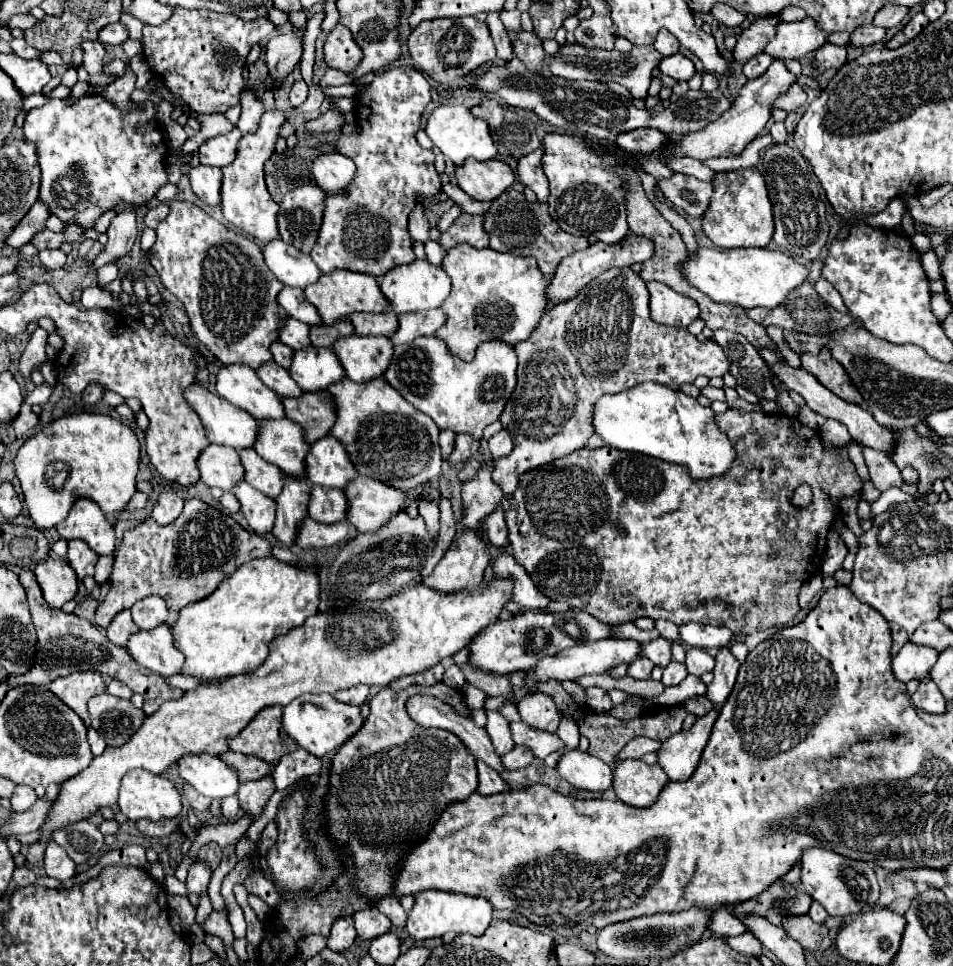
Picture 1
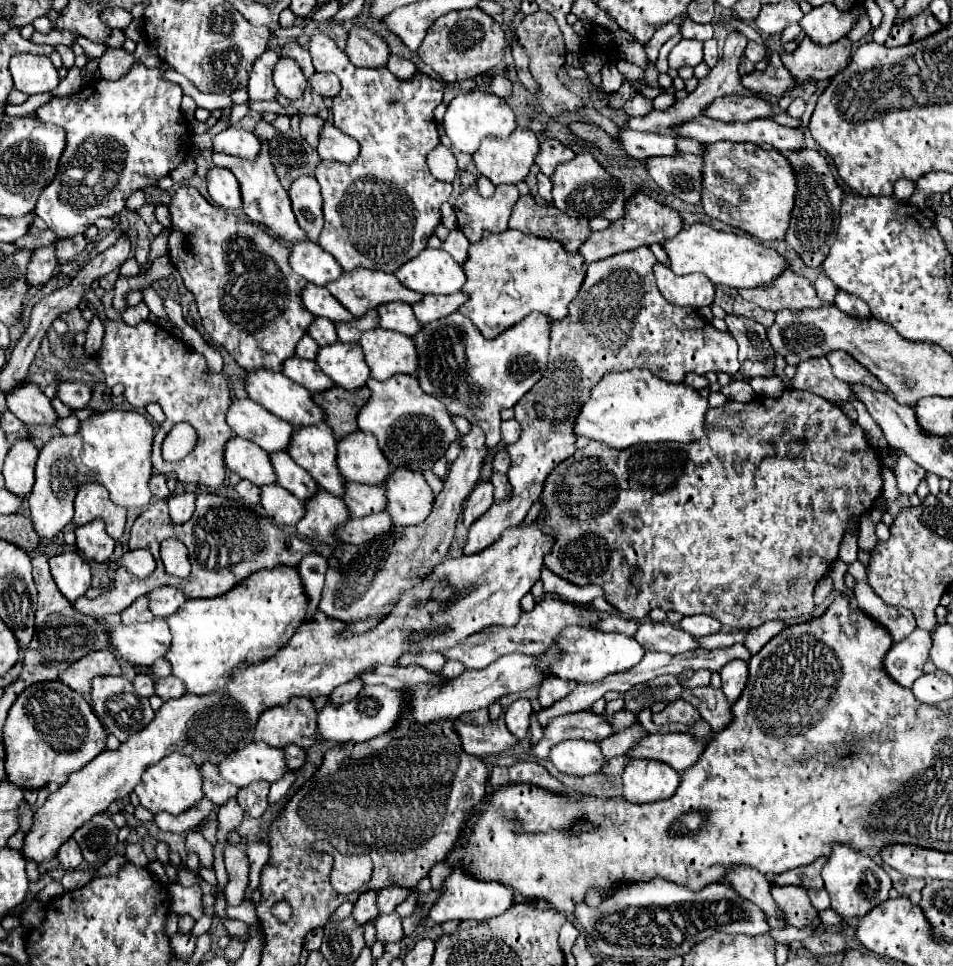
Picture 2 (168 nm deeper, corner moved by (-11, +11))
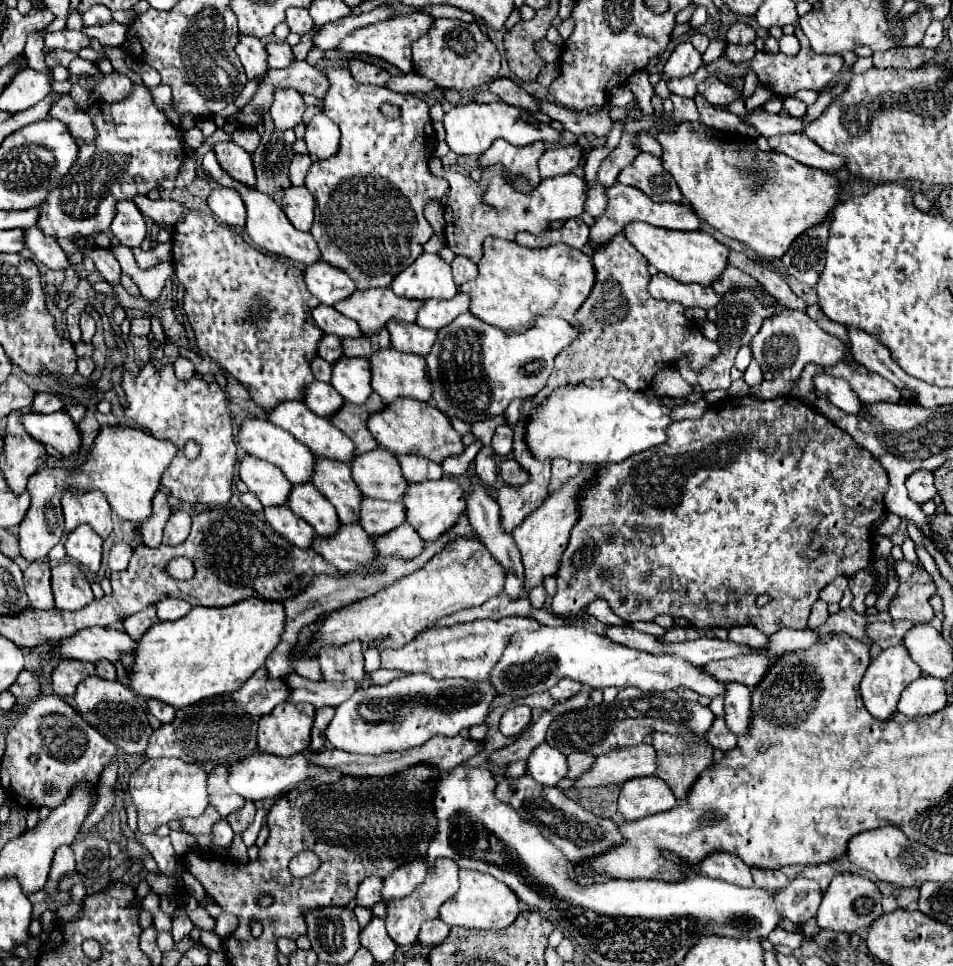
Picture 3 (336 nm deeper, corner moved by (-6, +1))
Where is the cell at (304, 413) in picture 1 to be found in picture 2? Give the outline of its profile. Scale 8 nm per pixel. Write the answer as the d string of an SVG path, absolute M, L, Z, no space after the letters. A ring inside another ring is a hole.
M331 387L323 393L315 393L313 399L323 409L325 423L333 429L335 437L341 439L347 433L357 431L355 417L359 409L367 403L369 389L359 387L355 391L343 391L341 387Z

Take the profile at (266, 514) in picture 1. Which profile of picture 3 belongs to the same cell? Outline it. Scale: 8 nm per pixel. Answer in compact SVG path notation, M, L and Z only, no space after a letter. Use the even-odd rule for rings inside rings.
M266 507L264 509L266 521L272 525L276 533L286 537L292 545L298 545L300 549L310 549L310 541L314 539L314 529L296 513L290 511L290 507Z

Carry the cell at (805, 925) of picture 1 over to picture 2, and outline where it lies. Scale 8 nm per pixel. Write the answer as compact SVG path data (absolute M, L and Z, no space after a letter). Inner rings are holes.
M785 885L785 887L771 887L771 895L777 901L777 905L785 913L787 925L795 925L797 929L811 927L817 931L823 923L819 919L819 911L811 907L811 901L807 899L807 891L797 885Z

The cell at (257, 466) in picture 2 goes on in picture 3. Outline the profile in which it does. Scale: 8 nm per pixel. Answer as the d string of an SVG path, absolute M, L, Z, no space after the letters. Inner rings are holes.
M244 457L240 461L240 479L248 489L262 501L264 507L282 507L288 501L292 483L286 481L284 473L258 457Z

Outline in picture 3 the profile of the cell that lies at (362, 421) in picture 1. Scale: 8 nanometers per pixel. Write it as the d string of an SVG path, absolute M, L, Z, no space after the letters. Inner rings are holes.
M402 399L392 405L386 405L386 409L382 413L374 413L368 419L368 429L374 435L374 439L382 447L392 451L394 455L416 453L430 461L442 463L446 457L456 457L456 455L464 453L464 449L466 449L462 443L462 435L454 431L454 427L450 425L450 419L434 405L422 403L422 401Z

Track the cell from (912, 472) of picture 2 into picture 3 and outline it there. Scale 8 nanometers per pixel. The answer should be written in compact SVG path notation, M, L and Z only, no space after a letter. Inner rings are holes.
M930 471L912 473L912 477L908 477L908 481L906 481L906 487L908 487L910 499L916 501L918 505L934 499L934 495L936 495L936 487L932 483L932 473Z

